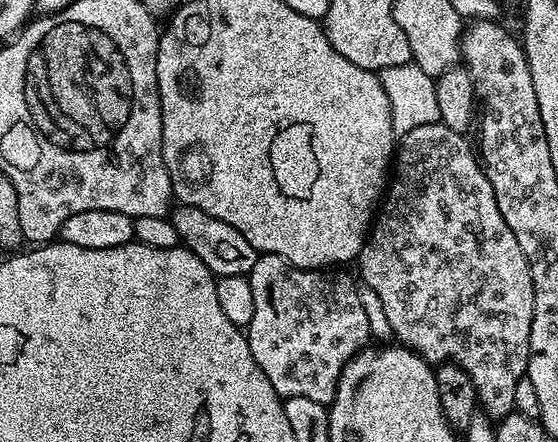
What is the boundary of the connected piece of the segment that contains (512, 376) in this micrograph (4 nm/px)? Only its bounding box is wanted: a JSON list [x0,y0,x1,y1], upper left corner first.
[359,123,533,419]

